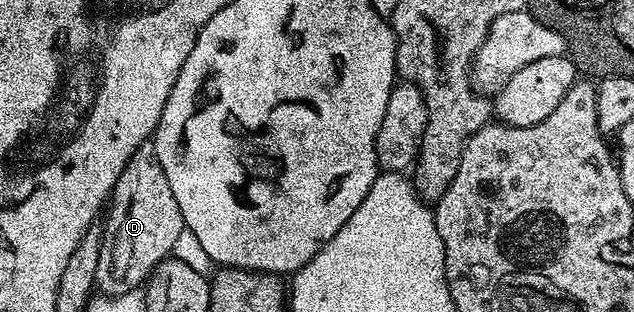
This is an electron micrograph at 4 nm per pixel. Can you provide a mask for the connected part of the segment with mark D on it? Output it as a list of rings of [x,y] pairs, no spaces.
[[[149,142],[134,150],[114,186],[107,212],[108,221],[102,224],[104,237],[98,254],[96,287],[103,295],[121,296],[137,291],[153,270],[172,256],[178,234],[186,231],[182,210],[178,210],[178,202],[170,191],[162,162],[158,162],[155,143]]]

